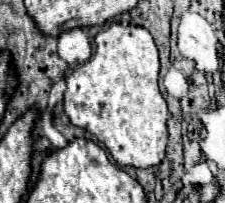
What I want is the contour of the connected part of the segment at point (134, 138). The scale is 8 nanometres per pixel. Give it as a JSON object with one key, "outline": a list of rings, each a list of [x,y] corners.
{"outline":[[[111,23],[109,27],[101,29],[95,35],[95,49],[89,61],[77,65],[67,77],[67,91],[63,99],[63,107],[67,117],[73,125],[89,131],[103,143],[117,165],[131,165],[131,167],[153,167],[165,159],[165,145],[167,145],[167,103],[159,93],[157,75],[159,75],[159,55],[153,43],[153,37],[147,29],[139,25],[121,25]]]}

